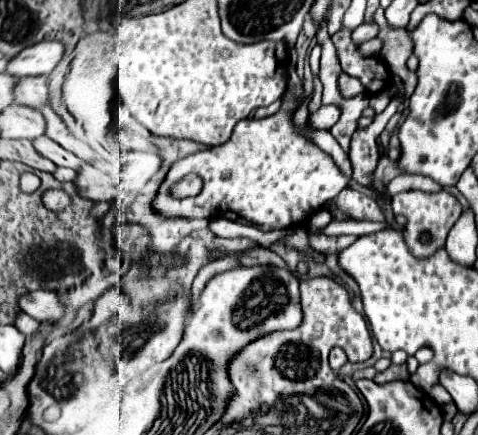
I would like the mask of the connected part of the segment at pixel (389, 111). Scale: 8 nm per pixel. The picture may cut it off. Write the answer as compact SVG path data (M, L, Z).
M391 101L383 113L375 115L375 119L373 119L373 123L369 127L357 129L353 133L349 159L351 159L351 165L353 165L353 179L355 181L359 181L363 185L371 185L369 175L375 171L377 161L379 161L377 137L385 129L387 121L397 111L397 107L399 107L399 101Z

